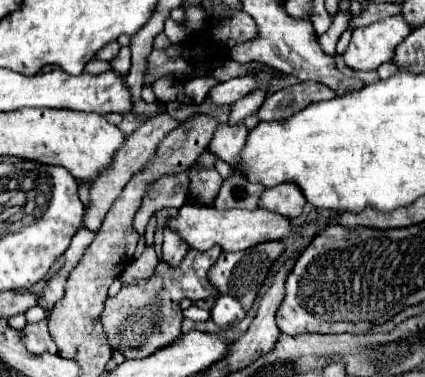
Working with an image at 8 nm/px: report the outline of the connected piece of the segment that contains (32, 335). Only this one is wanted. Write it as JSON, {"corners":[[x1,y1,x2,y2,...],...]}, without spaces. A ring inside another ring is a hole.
{"corners":[[45,317,39,323,27,323,21,331,21,343,31,351,31,353,59,353,47,325,49,317]]}

